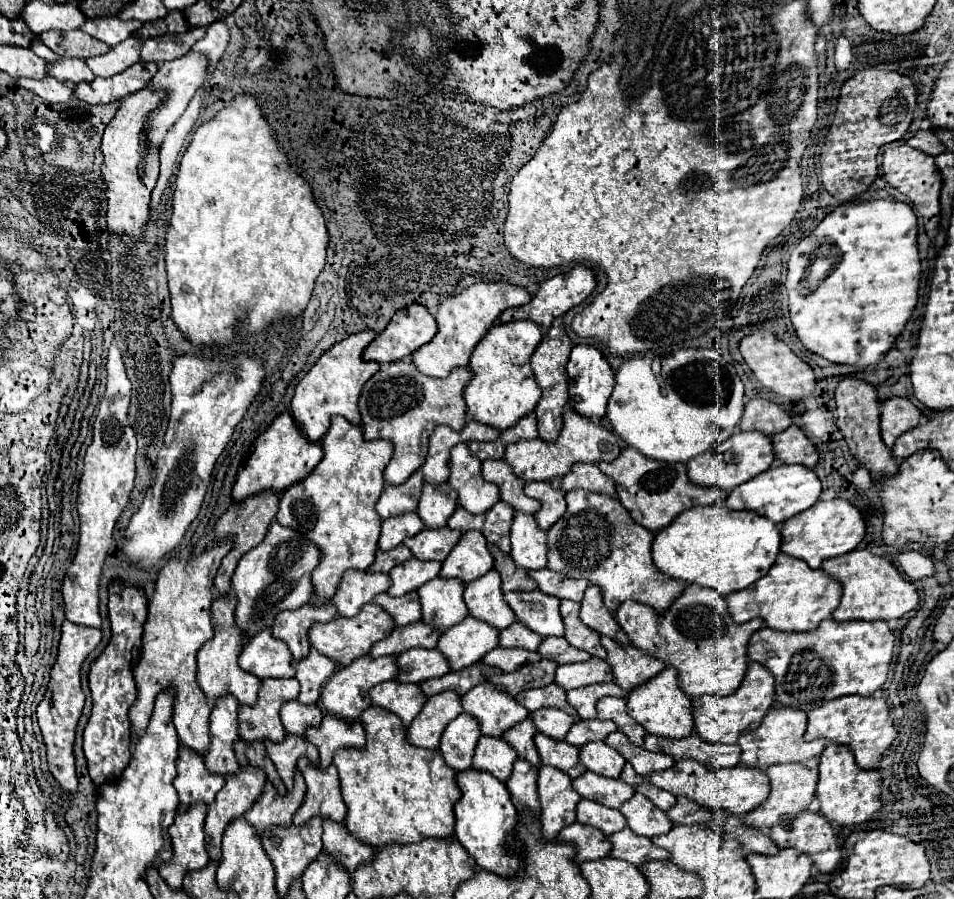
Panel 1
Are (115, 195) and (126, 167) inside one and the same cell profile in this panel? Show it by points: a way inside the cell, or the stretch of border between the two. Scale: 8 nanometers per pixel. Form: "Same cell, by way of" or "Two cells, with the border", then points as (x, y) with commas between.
Same cell, by way of (126, 182)

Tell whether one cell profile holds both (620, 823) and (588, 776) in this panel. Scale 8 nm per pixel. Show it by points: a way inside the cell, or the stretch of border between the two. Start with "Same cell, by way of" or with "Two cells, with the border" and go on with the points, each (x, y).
Two cells, with the border (582, 798), (590, 799), (591, 801), (597, 801), (597, 803), (601, 803), (601, 805), (605, 805), (605, 807), (612, 807), (619, 810)

